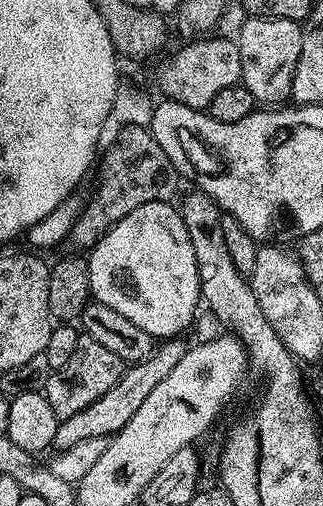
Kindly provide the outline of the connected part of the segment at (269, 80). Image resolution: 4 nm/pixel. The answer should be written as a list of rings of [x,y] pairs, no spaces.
[[[270,17],[245,18],[240,27],[236,44],[242,57],[240,83],[260,105],[284,105],[291,100],[294,69],[298,65],[298,53],[302,53],[302,27],[289,19]]]

